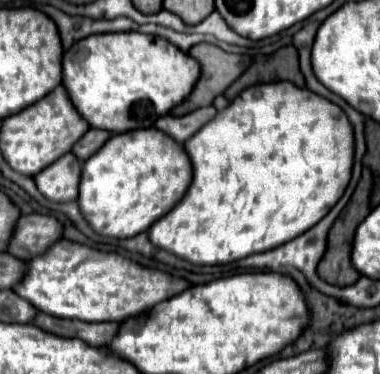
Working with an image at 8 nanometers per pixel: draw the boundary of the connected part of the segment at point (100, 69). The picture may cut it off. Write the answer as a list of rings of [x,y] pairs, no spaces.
[[[141,32],[93,34],[85,40],[79,40],[63,54],[63,86],[69,100],[91,128],[101,128],[111,134],[151,128],[159,116],[167,114],[173,106],[181,104],[189,96],[199,72],[201,68],[197,60],[193,60],[167,40]]]

